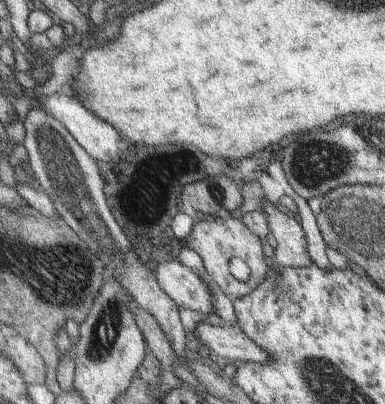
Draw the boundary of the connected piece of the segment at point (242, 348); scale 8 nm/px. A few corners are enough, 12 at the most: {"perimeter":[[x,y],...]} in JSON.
{"perimeter":[[200,323],[194,335],[223,362],[271,357],[238,324]]}

